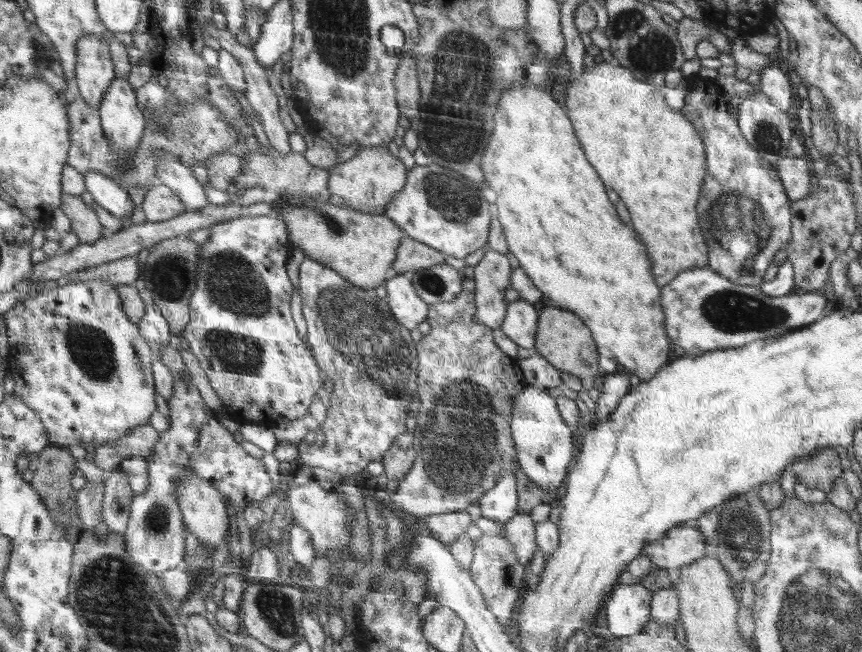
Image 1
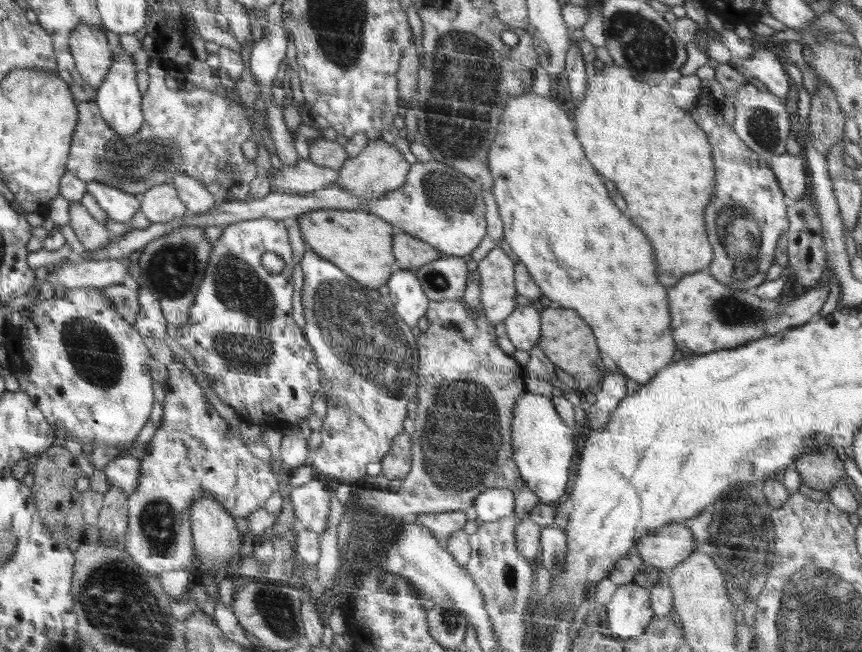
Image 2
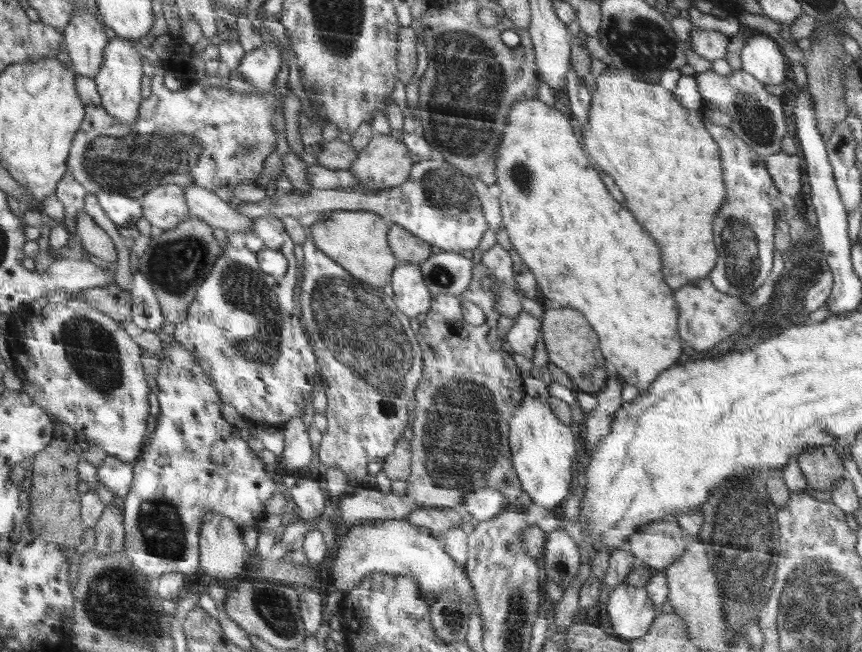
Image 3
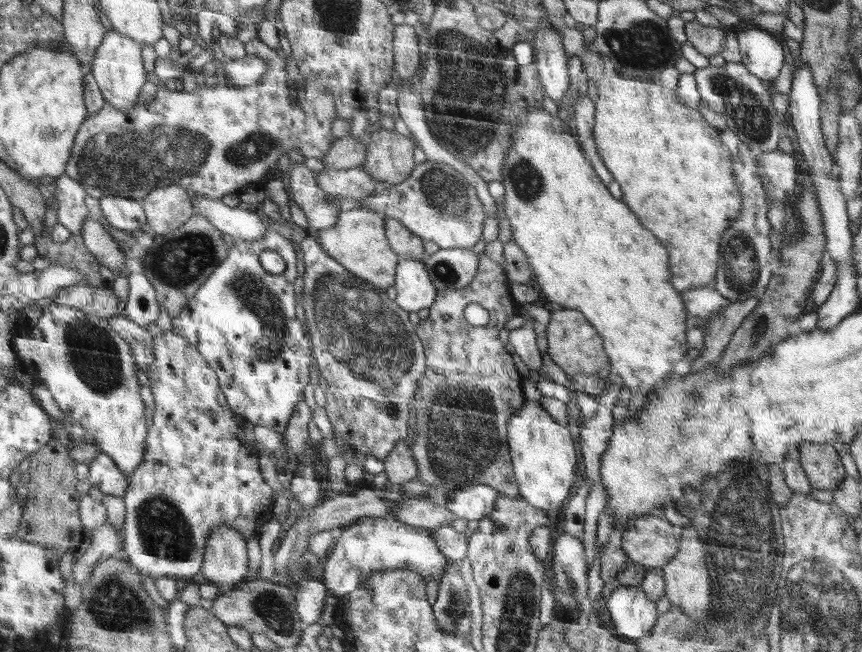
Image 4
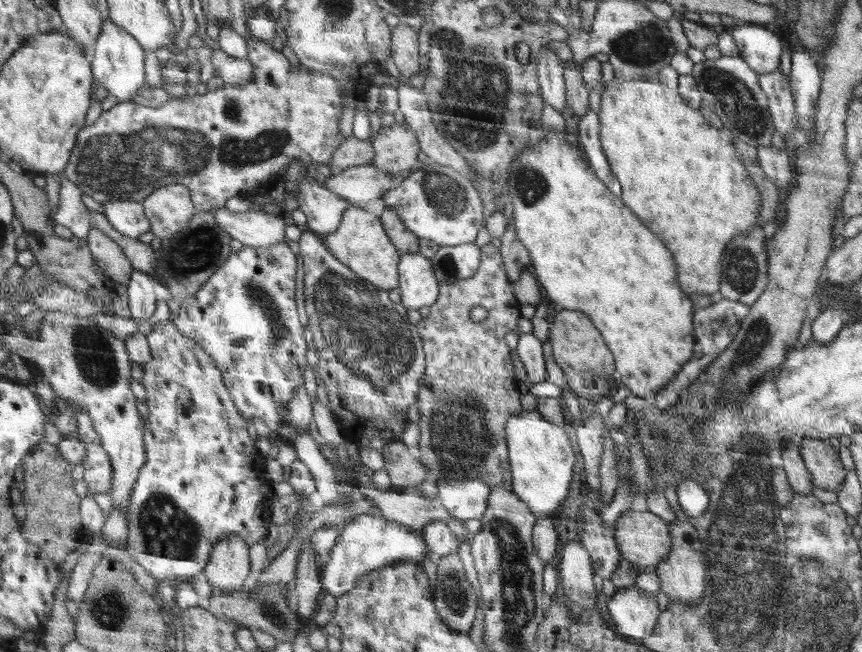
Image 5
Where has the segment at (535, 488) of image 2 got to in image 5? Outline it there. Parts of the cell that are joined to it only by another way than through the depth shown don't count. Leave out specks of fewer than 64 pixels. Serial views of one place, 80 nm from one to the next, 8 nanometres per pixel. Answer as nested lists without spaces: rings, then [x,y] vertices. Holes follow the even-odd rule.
[[[536,408],[509,419],[506,428],[509,440],[510,465],[513,466],[513,494],[518,496],[538,518],[546,518],[566,498],[574,472],[574,450],[568,434],[548,422]]]

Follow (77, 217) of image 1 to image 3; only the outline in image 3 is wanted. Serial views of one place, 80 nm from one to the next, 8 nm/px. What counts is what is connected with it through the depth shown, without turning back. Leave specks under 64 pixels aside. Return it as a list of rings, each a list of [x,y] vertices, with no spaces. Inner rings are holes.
[[[81,210],[77,220],[77,234],[92,255],[107,262],[118,262],[118,250],[114,238],[94,221],[88,212]]]

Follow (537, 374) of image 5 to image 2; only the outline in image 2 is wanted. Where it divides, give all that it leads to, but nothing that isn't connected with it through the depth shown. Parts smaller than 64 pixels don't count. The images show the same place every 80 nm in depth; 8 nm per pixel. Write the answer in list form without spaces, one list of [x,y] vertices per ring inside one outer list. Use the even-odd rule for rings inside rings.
[[[519,305],[505,319],[505,329],[511,343],[518,350],[529,352],[541,338],[540,310],[533,305]]]

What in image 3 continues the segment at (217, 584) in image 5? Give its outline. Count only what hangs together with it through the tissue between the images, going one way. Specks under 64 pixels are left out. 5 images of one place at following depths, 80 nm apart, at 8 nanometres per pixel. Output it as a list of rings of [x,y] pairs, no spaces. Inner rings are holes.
[[[208,513],[206,517],[201,530],[201,566],[206,574],[221,583],[232,584],[232,578],[238,578],[246,566],[246,546],[242,542],[242,532],[236,521],[218,513]]]

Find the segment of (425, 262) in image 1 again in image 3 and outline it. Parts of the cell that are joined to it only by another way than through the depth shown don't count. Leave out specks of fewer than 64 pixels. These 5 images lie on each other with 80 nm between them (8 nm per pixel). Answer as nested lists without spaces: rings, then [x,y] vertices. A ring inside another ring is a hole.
[[[391,224],[387,235],[388,246],[392,253],[403,263],[420,264],[432,254],[432,245],[404,230],[397,224]]]

